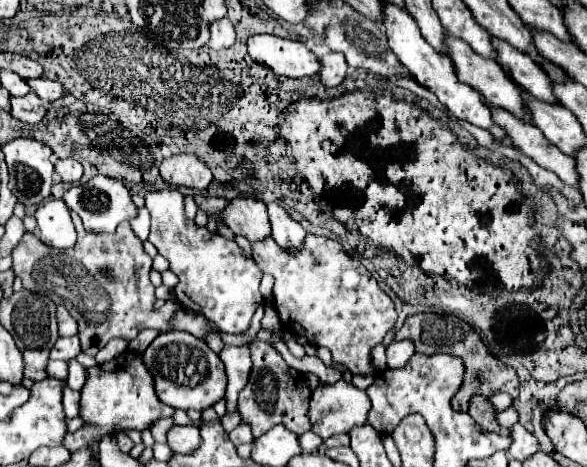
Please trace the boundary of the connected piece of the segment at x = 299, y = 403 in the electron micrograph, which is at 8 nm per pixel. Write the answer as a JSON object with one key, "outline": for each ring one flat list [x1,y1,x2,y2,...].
{"outline":[[254,341,250,345,250,351,252,351,254,367,252,367,248,385,240,391,238,409,242,413,242,419,250,423,252,435,258,439,260,435,264,435,268,429,272,429,278,423,286,425,296,435,310,431,308,403,310,403,312,391,306,385,306,375,290,369,286,361,282,359,282,355,264,341]]}

